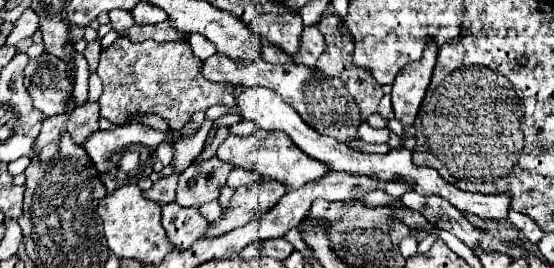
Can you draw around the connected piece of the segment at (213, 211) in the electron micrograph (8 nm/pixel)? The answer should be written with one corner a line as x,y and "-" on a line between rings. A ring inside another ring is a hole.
214,200
214,202
208,202
206,206
200,206
198,208
200,210
200,214
210,222
210,224
216,224
216,222
220,222
220,218
222,218
222,212
220,212
220,204

